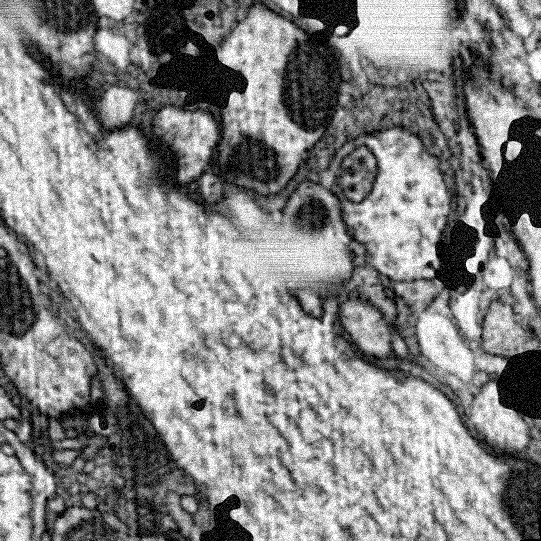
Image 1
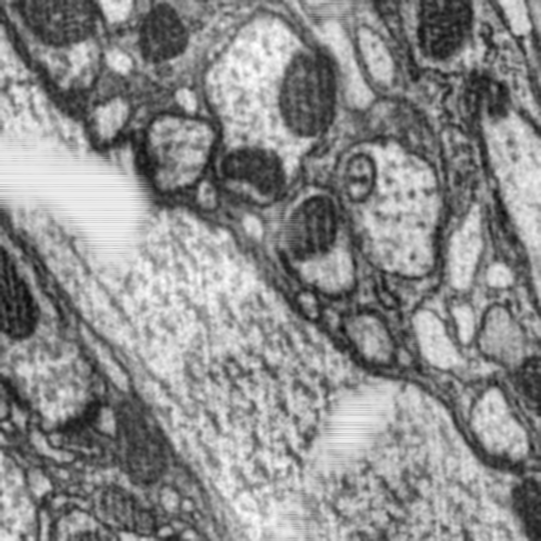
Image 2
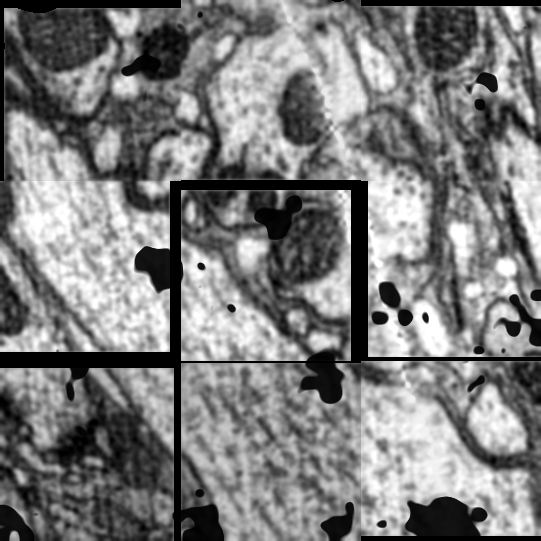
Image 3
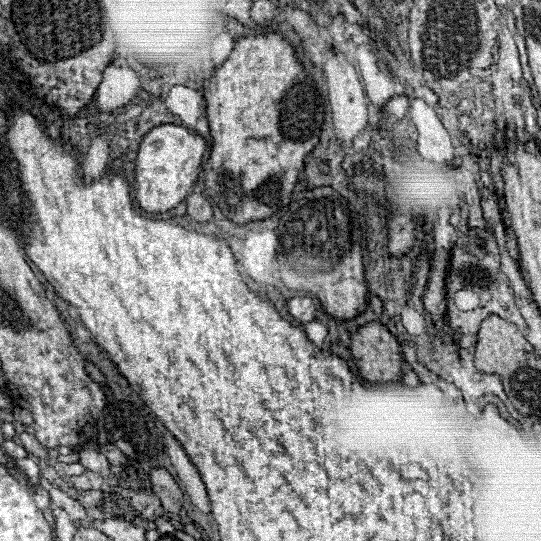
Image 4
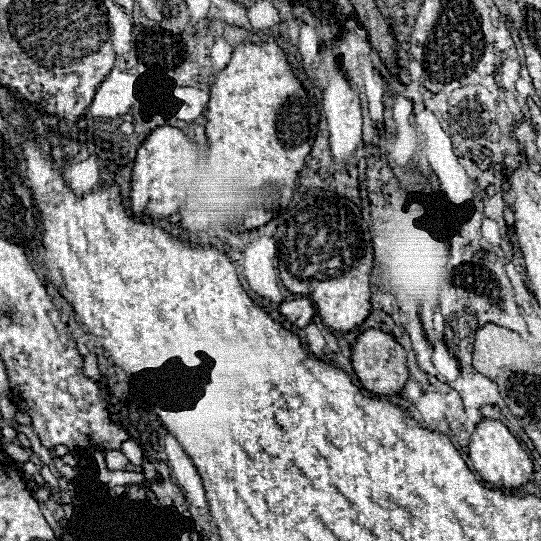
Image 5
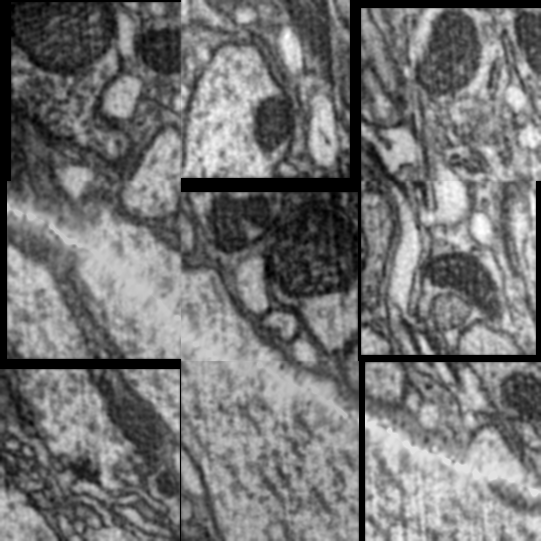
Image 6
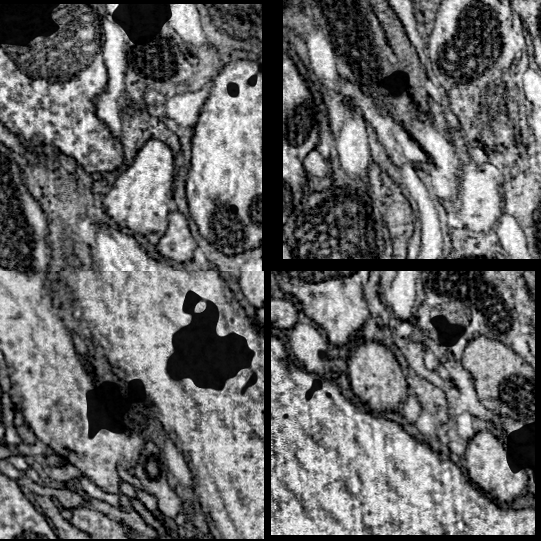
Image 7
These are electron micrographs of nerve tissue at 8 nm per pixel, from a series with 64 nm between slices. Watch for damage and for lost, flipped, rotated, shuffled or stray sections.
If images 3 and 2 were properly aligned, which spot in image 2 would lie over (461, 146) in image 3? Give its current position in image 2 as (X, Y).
(463, 146)

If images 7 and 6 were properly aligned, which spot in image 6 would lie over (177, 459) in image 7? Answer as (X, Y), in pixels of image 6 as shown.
(188, 466)

